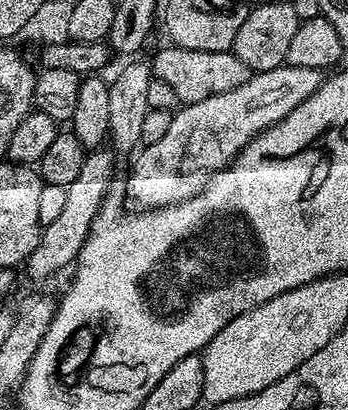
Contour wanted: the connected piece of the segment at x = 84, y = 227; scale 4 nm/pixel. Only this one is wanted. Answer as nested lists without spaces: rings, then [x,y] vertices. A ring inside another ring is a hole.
[[[91,149],[87,151],[85,165],[81,165],[81,173],[77,173],[77,181],[73,181],[66,188],[65,206],[62,213],[49,221],[39,232],[39,244],[27,258],[25,270],[35,283],[43,283],[50,275],[63,271],[78,260],[81,249],[89,237],[89,229],[103,208],[103,202],[109,198],[107,191],[111,187],[111,178],[115,175],[116,152],[111,149]]]

